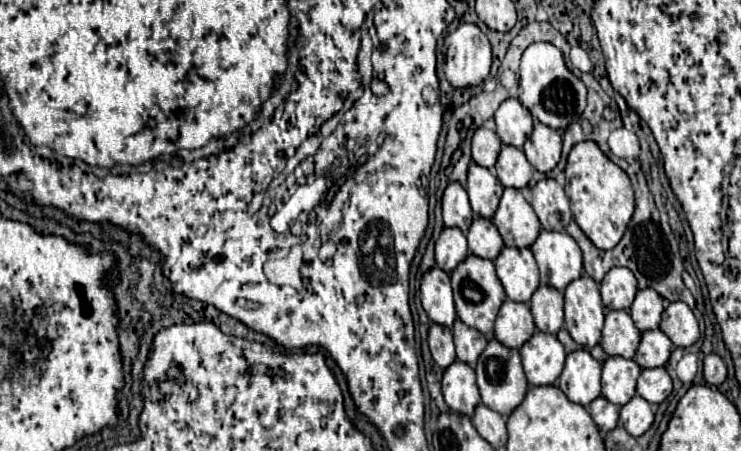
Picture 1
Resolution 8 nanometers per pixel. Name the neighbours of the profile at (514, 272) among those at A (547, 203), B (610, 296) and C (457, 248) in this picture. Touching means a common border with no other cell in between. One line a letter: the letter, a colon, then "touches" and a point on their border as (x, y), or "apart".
A: apart
B: apart
C: apart

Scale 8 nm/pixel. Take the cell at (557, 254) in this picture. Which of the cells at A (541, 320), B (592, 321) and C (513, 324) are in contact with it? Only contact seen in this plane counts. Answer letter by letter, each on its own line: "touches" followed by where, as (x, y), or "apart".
A: touches (551, 286)
B: touches (572, 281)
C: apart

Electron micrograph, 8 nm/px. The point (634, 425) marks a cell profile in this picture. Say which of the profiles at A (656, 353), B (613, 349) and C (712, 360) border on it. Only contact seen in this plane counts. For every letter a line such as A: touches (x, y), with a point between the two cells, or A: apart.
A: apart
B: apart
C: apart

